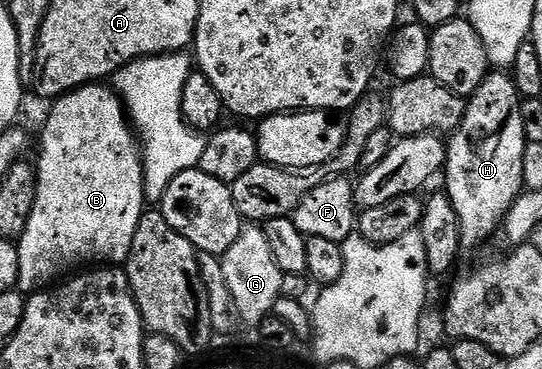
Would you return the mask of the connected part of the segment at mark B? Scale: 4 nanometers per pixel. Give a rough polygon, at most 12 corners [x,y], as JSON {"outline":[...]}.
{"outline":[[116,92],[56,98],[16,288],[128,261],[147,209]]}

